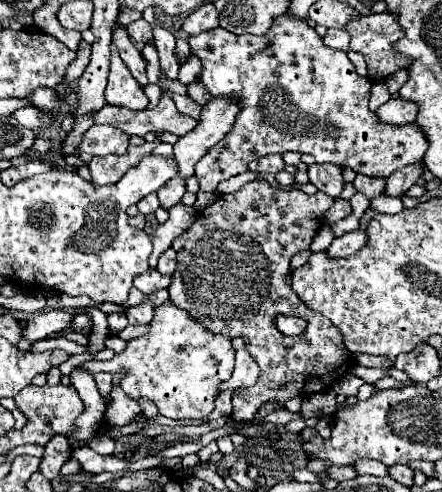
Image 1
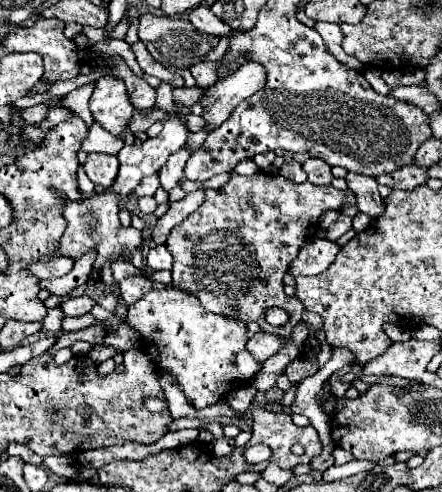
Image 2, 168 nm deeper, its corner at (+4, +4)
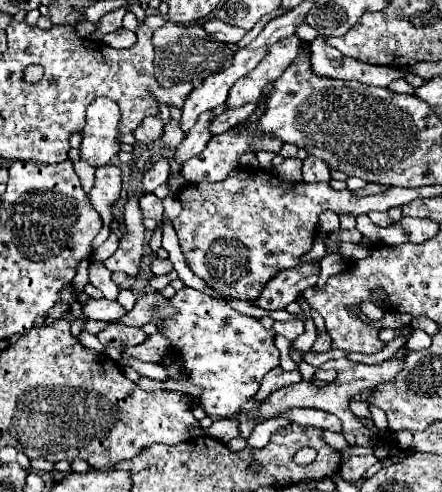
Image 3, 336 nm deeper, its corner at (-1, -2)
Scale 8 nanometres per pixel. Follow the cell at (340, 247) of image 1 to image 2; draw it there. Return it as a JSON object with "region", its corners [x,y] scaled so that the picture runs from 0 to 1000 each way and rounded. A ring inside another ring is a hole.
{"region":[[[708,484],[676,508],[676,520],[654,537],[649,553],[667,561],[713,561],[744,545],[744,537],[758,528],[767,512],[767,500],[749,488],[722,488]]]}

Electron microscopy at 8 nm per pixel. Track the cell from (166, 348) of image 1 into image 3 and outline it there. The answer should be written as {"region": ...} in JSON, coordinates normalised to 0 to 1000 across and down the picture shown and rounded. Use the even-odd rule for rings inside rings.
{"region":[[[425,581],[403,589],[380,618],[394,626],[394,638],[385,646],[348,646],[344,659],[403,711],[403,732],[434,780],[457,789],[448,809],[457,833],[484,850],[538,841],[543,825],[584,797],[593,768],[633,744],[633,715],[620,703],[615,671],[602,671],[579,646],[552,642],[516,618]]]}

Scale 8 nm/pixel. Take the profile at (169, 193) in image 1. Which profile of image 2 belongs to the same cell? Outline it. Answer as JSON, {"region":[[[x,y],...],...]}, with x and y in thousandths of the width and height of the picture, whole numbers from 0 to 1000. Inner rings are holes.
{"region":[[[423,293],[405,309],[382,317],[378,333],[369,333],[369,341],[360,346],[369,386],[387,386],[414,362],[414,341],[419,341],[419,329],[428,325],[428,317],[432,317],[432,305],[423,301]]]}

